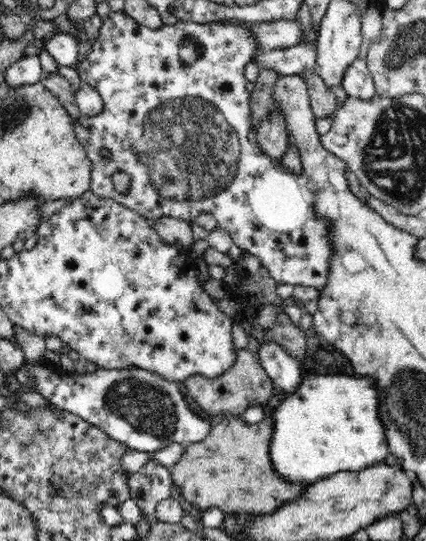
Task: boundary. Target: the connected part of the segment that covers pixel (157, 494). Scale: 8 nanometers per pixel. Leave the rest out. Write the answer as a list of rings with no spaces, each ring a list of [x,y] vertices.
[[[154,460],[141,467],[137,473],[128,478],[128,485],[132,500],[137,502],[140,513],[149,524],[157,522],[155,509],[165,499],[172,497],[172,479],[170,468],[158,465]]]

